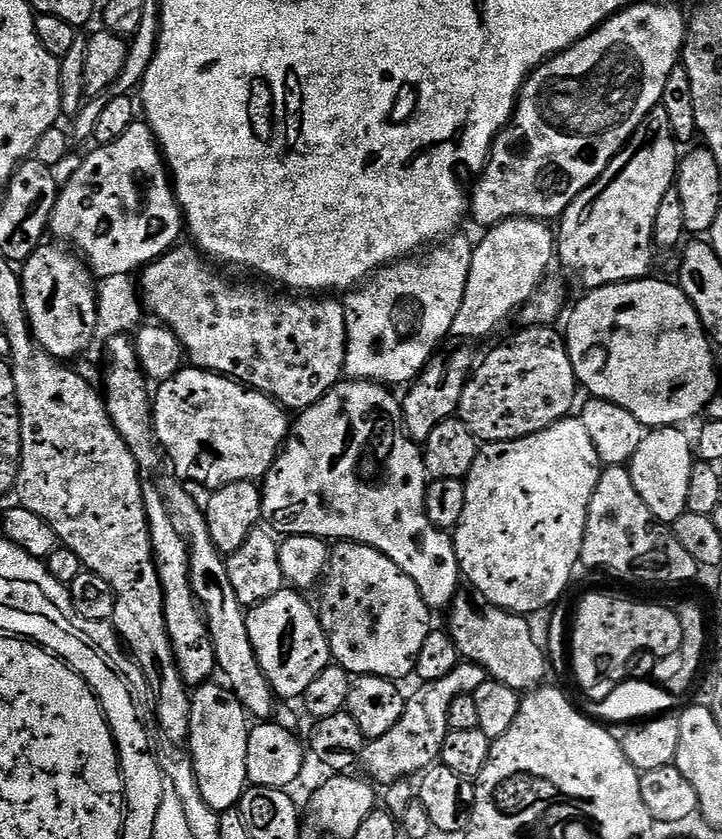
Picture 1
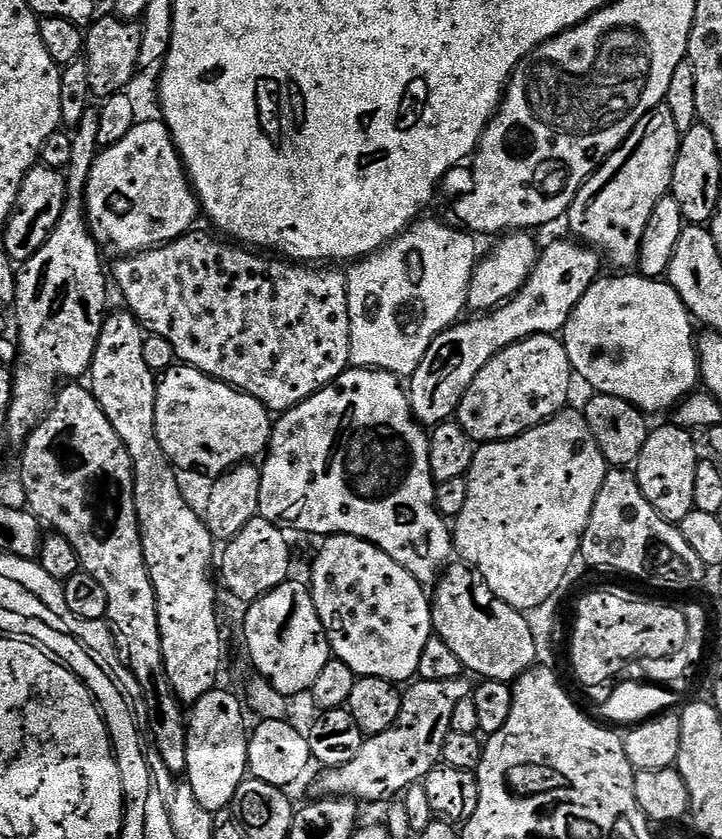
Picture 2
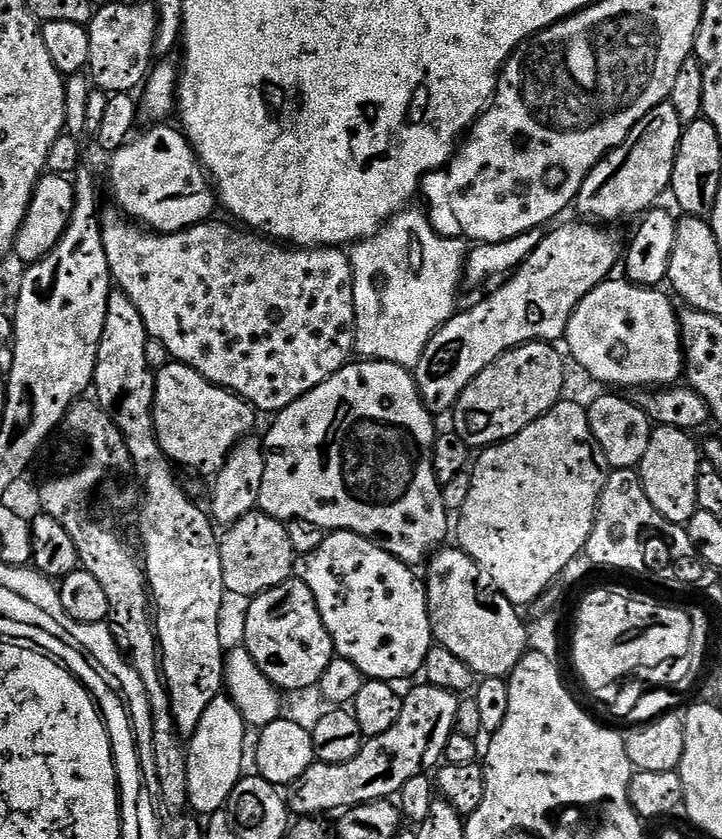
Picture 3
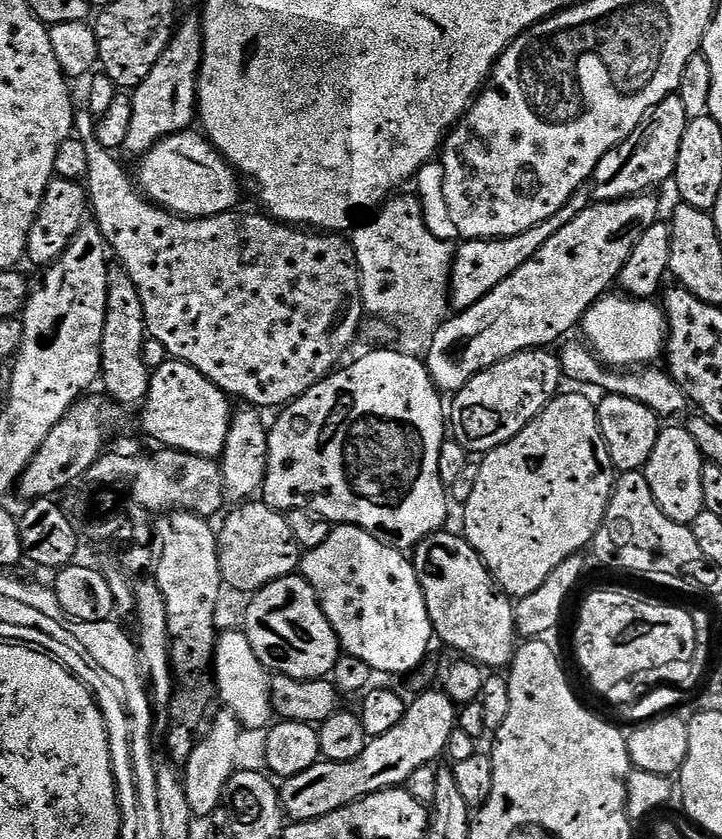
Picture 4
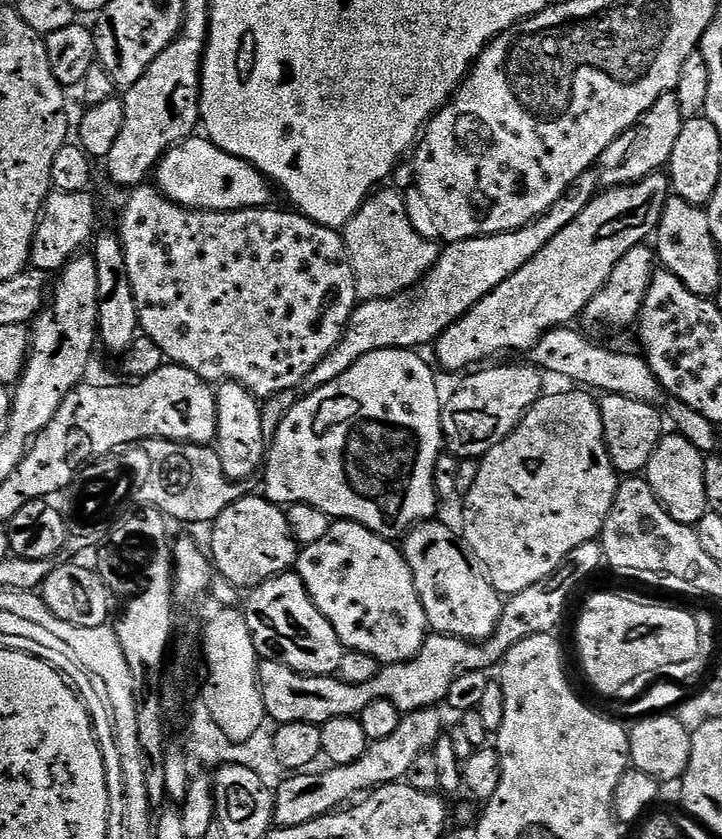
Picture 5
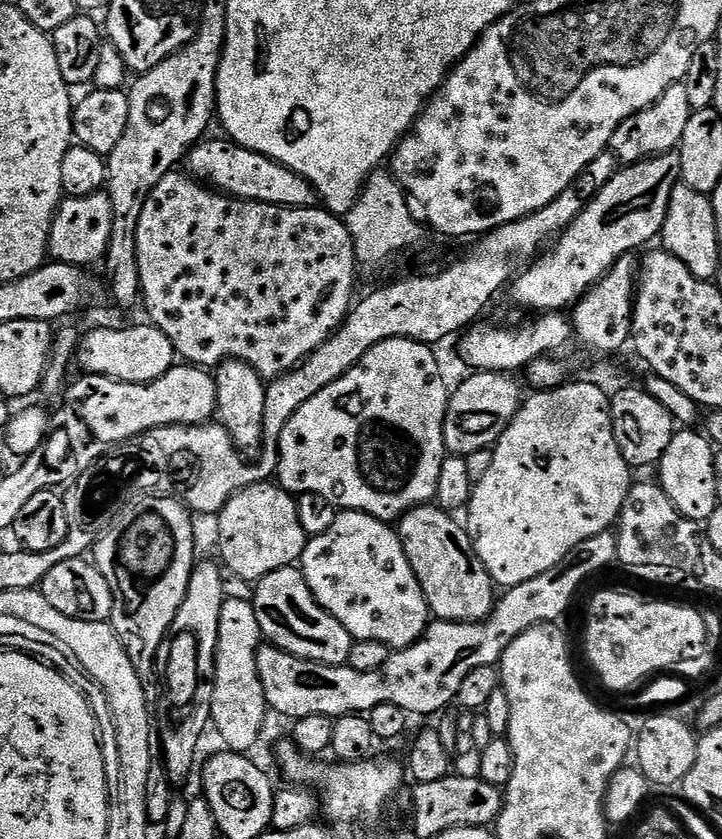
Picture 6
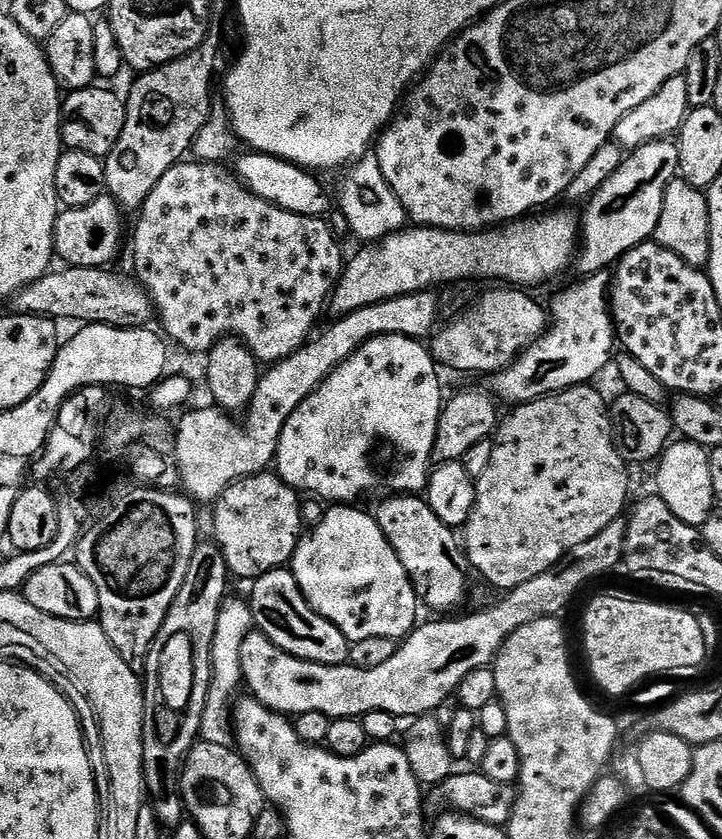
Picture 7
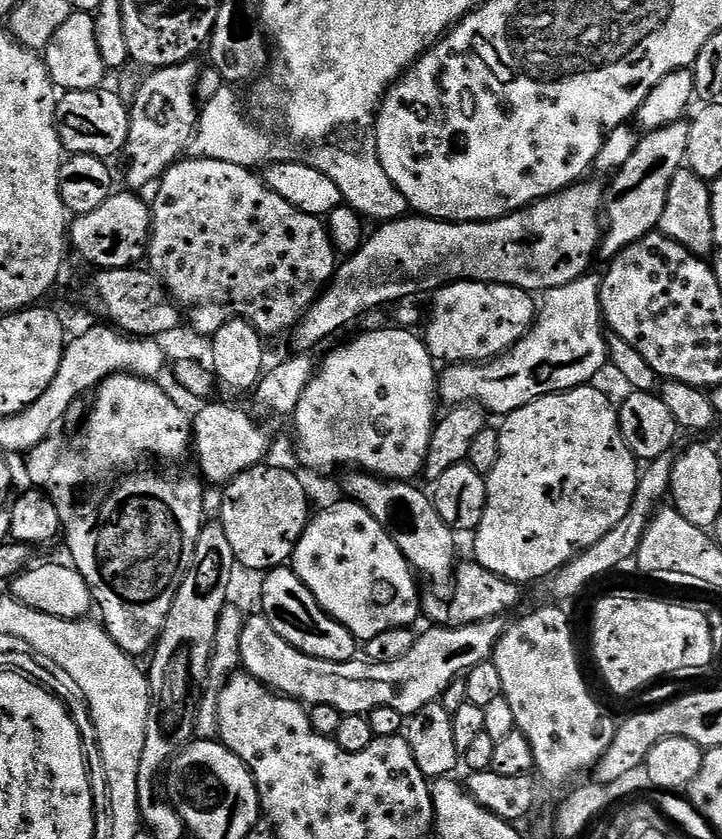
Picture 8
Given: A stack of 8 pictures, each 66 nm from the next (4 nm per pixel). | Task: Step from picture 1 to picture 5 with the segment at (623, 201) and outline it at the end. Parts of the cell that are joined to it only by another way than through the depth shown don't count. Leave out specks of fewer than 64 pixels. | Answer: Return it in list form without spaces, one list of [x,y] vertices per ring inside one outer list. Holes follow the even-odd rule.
[[[675,91],[664,92],[662,98],[654,102],[651,110],[635,126],[627,128],[602,153],[598,161],[601,185],[605,189],[618,188],[661,171],[671,161],[674,142],[678,142],[678,134],[682,134],[685,119]]]

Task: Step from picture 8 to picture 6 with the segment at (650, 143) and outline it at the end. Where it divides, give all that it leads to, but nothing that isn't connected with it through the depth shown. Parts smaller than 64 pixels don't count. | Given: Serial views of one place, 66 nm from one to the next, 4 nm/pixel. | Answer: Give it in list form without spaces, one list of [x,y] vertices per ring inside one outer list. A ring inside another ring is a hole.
[[[671,151],[617,170],[586,210],[560,233],[556,249],[545,251],[515,277],[511,285],[513,302],[520,308],[533,308],[536,314],[571,309],[623,256],[635,253],[635,248],[643,249],[648,246],[643,244],[652,239],[655,241],[664,228],[672,187],[678,183],[679,166],[679,155]]]

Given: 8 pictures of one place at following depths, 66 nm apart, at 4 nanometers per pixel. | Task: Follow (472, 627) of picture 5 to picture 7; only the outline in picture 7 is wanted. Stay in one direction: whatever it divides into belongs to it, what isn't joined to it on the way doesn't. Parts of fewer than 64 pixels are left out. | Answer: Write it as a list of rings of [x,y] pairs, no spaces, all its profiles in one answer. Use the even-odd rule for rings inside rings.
[[[392,494],[381,506],[380,512],[375,513],[375,518],[380,523],[380,528],[386,534],[386,538],[392,543],[392,549],[398,554],[402,566],[408,572],[412,585],[416,587],[416,595],[428,608],[433,608],[433,613],[448,614],[451,608],[456,608],[468,596],[468,572],[470,565],[468,554],[464,551],[461,537],[434,510],[430,510],[427,499],[420,494]]]

